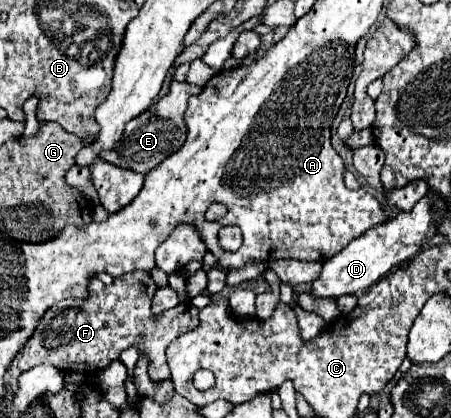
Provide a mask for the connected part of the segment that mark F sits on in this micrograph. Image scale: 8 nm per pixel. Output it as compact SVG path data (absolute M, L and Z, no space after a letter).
M148 272L124 274L120 278L114 278L110 286L106 286L98 278L92 278L88 286L90 296L86 300L62 300L42 316L32 338L16 356L18 368L30 370L36 364L52 364L62 372L82 370L88 374L96 374L112 360L116 360L124 348L138 344L138 348L150 358L150 378L168 378L170 370L166 364L166 346L180 334L190 332L198 326L200 310L192 304L178 304L162 316L154 316L150 312L154 290L156 284L152 282Z

